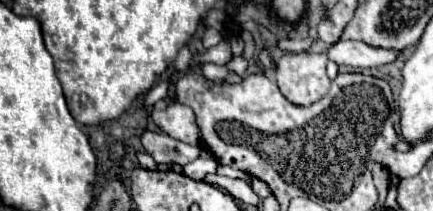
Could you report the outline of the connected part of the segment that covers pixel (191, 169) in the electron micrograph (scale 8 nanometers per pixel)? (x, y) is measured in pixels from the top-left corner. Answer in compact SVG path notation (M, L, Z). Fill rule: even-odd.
M198 158L198 160L182 166L182 174L186 174L186 176L192 178L192 180L202 180L202 176L216 172L216 160L208 160L208 166L202 166L202 162L204 162L204 160Z

